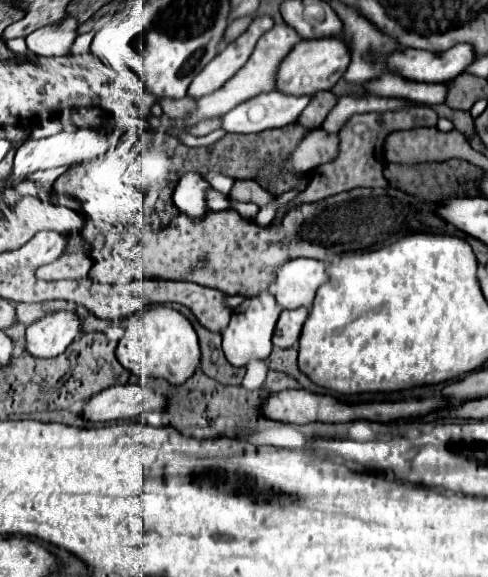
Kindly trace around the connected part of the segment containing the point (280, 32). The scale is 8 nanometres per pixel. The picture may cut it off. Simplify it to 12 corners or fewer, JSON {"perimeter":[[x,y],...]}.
{"perimeter":[[287,24],[259,38],[249,62],[199,98],[193,120],[223,116],[275,88],[279,62],[299,42]]}

